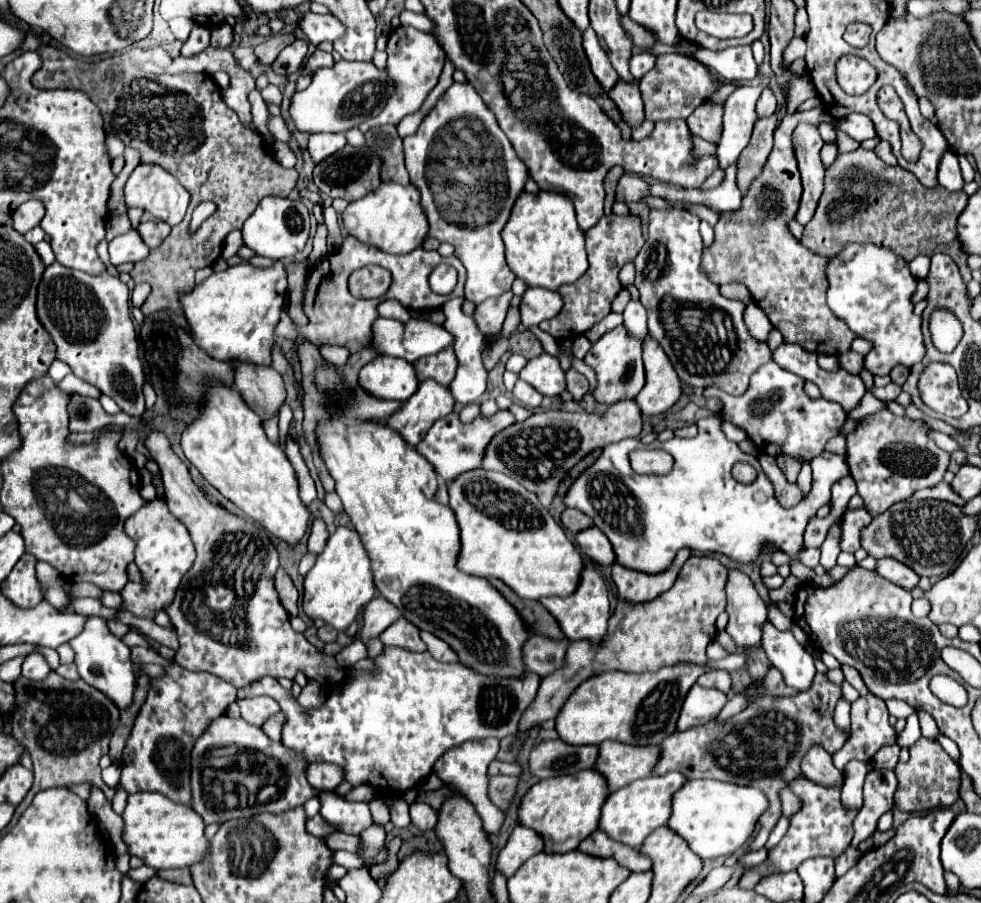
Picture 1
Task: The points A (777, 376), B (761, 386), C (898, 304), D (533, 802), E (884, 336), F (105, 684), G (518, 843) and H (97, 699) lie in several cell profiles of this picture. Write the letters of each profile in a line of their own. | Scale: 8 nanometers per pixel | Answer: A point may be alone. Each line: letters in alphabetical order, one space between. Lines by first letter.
A B
C E
D
F
G
H

